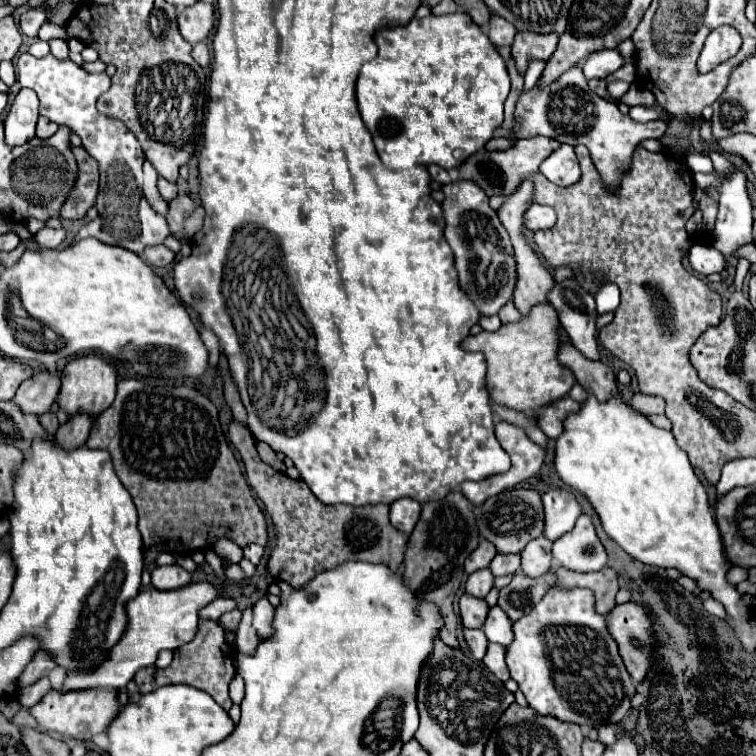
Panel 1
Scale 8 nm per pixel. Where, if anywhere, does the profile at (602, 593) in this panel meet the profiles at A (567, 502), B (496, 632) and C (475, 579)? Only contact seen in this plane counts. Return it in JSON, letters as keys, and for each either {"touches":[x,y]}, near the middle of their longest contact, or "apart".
{"A":"apart","B":"apart","C":"apart"}

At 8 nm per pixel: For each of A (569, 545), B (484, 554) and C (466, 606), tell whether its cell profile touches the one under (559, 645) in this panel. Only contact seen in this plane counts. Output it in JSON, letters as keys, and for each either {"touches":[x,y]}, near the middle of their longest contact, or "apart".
{"A":"apart","B":"apart","C":"apart"}

